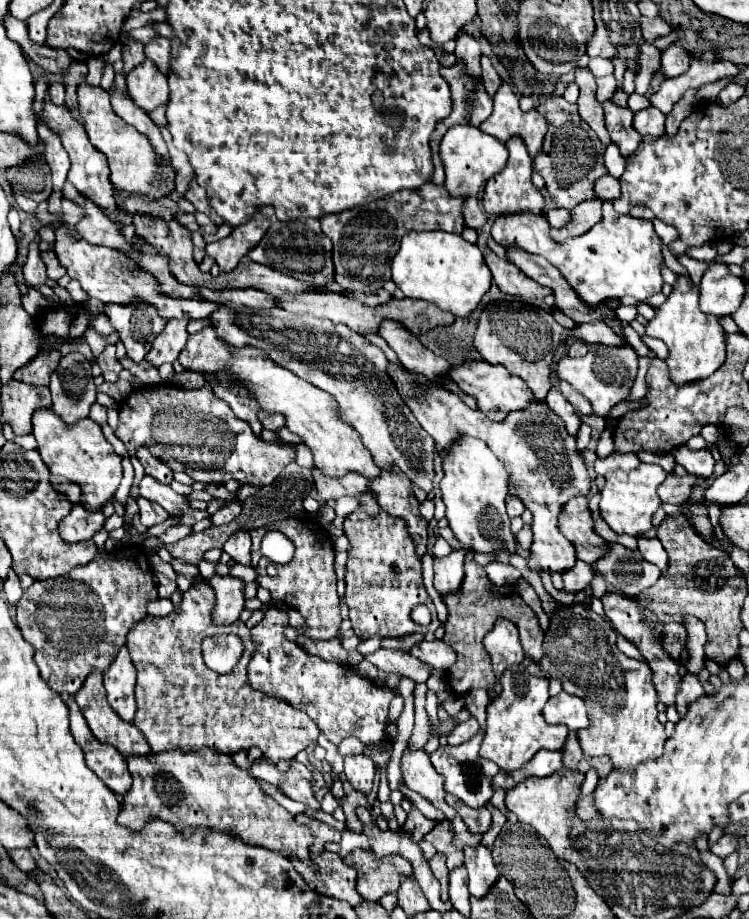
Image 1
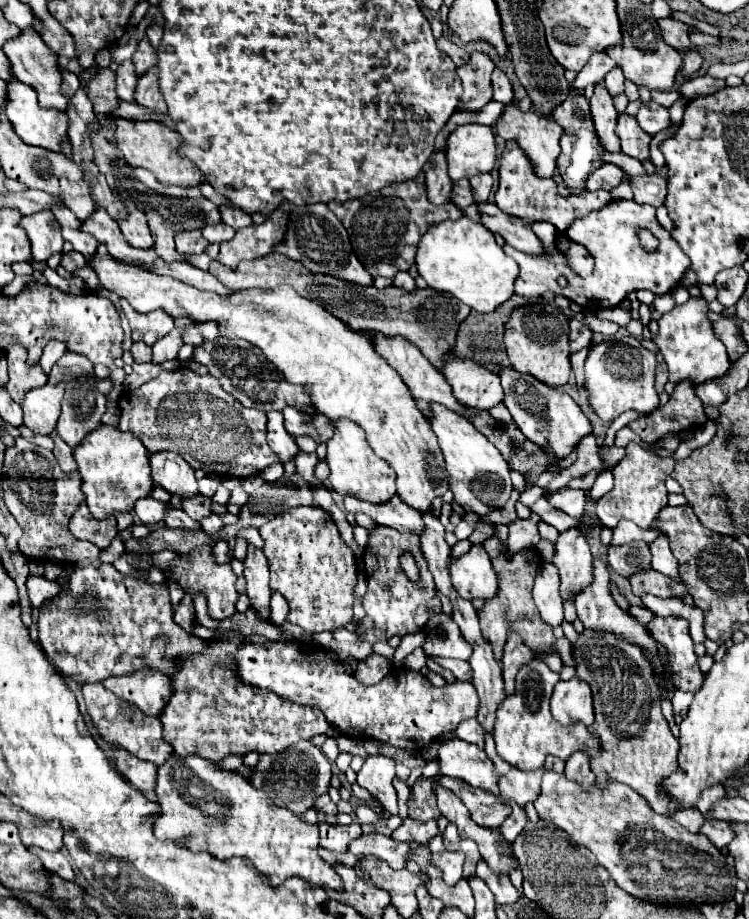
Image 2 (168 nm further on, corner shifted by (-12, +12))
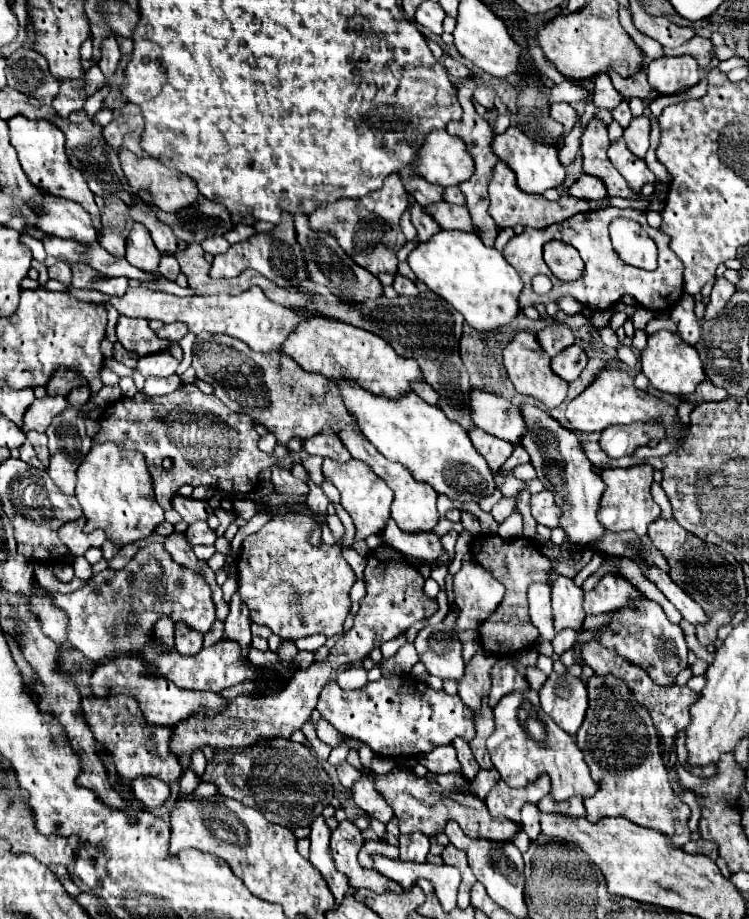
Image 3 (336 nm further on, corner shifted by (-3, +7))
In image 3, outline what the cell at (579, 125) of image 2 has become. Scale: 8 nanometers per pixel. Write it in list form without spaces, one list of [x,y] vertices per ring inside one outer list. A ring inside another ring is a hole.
[[[569,103],[551,105],[551,117],[555,121],[559,121],[565,127],[565,131],[571,131],[573,125],[575,125],[575,121],[577,121],[577,113],[575,113],[575,109]]]

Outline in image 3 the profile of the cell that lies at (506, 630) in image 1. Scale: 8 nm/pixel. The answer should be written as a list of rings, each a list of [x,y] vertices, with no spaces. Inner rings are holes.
[[[497,663],[491,671],[491,693],[489,693],[489,701],[487,705],[493,709],[501,697],[513,693],[513,691],[527,691],[529,683],[525,679],[525,675],[521,675],[513,665],[509,663]]]

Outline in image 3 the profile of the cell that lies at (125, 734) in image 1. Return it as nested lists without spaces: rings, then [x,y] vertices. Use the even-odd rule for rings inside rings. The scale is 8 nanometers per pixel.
[[[131,695],[91,697],[83,699],[81,705],[85,711],[85,719],[89,721],[89,727],[95,733],[95,739],[99,741],[101,747],[109,747],[109,757],[123,779],[131,781],[137,777],[157,777],[171,785],[181,777],[183,767],[179,763],[179,757],[169,749],[171,729],[149,725],[135,697]]]

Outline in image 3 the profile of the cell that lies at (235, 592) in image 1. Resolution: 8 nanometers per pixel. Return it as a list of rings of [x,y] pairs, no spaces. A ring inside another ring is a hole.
[[[161,543],[141,547],[121,571],[105,569],[93,575],[81,589],[65,595],[57,593],[53,599],[69,615],[69,641],[95,663],[141,651],[161,617],[169,617],[173,623],[185,623],[201,635],[215,621],[209,585],[199,575],[193,575],[193,571],[177,567]],[[125,625],[131,629],[129,637],[125,637]]]

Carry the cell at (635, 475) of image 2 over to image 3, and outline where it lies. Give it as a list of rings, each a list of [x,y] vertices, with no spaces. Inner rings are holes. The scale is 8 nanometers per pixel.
[[[645,463],[629,469],[605,469],[601,473],[601,479],[607,489],[601,497],[601,511],[597,513],[599,523],[607,531],[635,531],[637,535],[645,535],[649,523],[653,523],[661,513],[659,505],[651,497],[653,467]]]

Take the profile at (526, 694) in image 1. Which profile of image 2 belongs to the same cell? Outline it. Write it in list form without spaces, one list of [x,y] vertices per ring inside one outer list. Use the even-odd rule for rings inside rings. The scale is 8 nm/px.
[[[532,660],[530,664],[518,670],[514,696],[508,696],[498,706],[496,726],[494,726],[496,752],[510,766],[516,766],[520,770],[534,770],[534,768],[542,768],[544,758],[548,754],[554,754],[566,760],[576,750],[582,750],[588,756],[594,756],[598,752],[598,746],[600,746],[598,740],[586,730],[582,722],[562,726],[560,722],[552,718],[550,696],[558,680],[560,680],[560,674],[552,672],[544,662],[538,662],[538,660]]]

